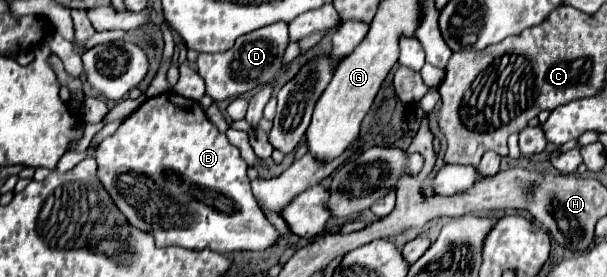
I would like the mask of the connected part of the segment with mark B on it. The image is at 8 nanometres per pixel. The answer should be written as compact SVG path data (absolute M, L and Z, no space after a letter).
M164 92L164 94L158 94L154 98L148 98L136 112L132 112L122 124L120 128L102 140L102 144L98 146L96 154L94 154L94 160L98 162L98 174L100 176L100 182L104 184L104 188L108 190L108 194L112 196L116 208L120 208L120 212L126 216L126 220L134 226L134 228L140 228L142 232L150 232L156 240L156 246L182 246L182 248L196 248L196 250L202 250L202 248L210 248L210 250L216 250L216 252L238 252L238 250L264 250L268 246L274 244L274 240L278 238L278 232L274 230L274 226L266 220L266 216L260 212L260 206L256 202L256 198L252 196L252 190L250 190L250 180L248 180L248 166L244 164L242 156L240 156L240 150L236 146L232 146L226 138L226 134L218 132L218 128L206 118L202 106L194 100L188 100L176 92Z

